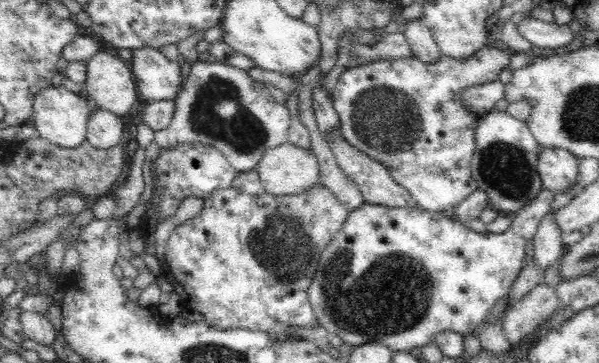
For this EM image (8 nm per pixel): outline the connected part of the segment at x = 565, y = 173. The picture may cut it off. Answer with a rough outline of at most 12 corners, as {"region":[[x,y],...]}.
{"region":[[540,149],[538,174],[554,195],[580,181],[580,159],[566,149]]}

